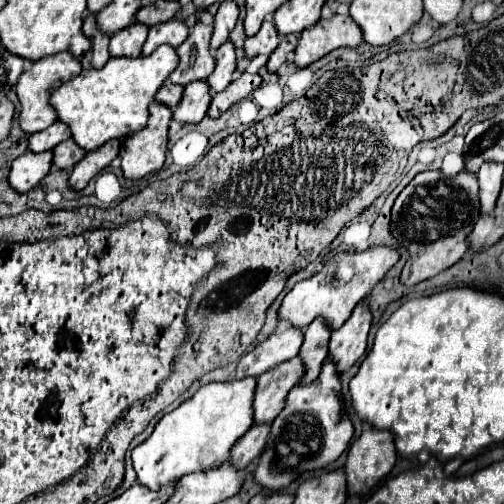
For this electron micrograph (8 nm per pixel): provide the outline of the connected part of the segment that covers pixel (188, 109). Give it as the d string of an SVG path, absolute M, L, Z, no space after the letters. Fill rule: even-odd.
M196 81L196 83L190 83L184 87L180 105L174 109L172 119L180 121L182 125L186 125L186 123L198 125L206 117L208 107L210 107L208 85L206 85L206 81Z

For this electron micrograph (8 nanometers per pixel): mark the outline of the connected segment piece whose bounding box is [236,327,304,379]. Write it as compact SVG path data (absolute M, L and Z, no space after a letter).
M298 327L276 329L266 341L256 345L250 353L246 353L236 369L236 379L244 377L260 377L272 367L292 359L298 355L304 341L304 331Z

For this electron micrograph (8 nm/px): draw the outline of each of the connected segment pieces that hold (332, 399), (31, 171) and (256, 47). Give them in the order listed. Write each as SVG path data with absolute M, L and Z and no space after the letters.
M326 359L316 381L312 381L310 385L296 385L290 391L286 407L272 421L268 445L260 455L260 463L254 473L258 485L268 491L286 489L292 481L296 481L298 475L312 469L324 469L346 451L354 435L354 427L342 411L340 389L340 373L336 373L334 363Z
M26 151L24 155L12 161L8 183L14 191L28 193L30 189L34 189L40 183L40 179L50 171L50 167L52 167L52 151L48 153Z
M264 21L260 31L254 37L248 37L244 43L244 55L256 57L256 55L270 55L278 47L278 33L272 21Z

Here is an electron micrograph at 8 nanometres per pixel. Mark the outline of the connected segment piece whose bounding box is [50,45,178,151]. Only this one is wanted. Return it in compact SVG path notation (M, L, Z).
M162 45L148 57L116 57L102 69L86 69L52 91L50 101L56 111L56 119L68 125L74 143L84 151L94 151L112 139L124 139L144 129L144 123L148 121L148 105L154 101L156 91L176 65L176 51Z

